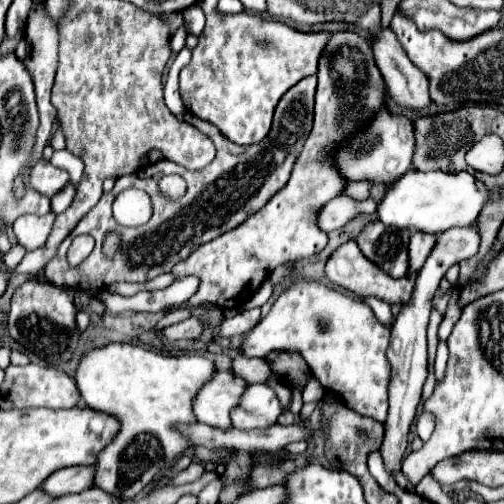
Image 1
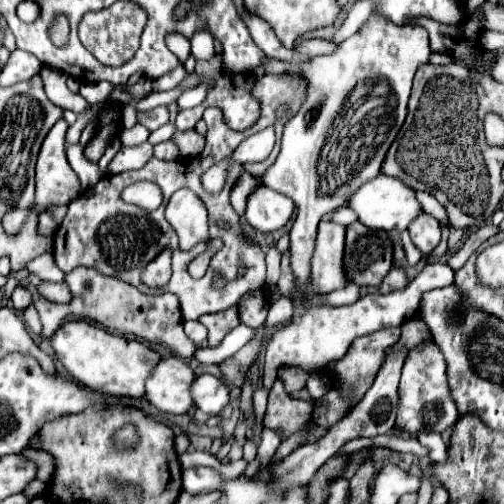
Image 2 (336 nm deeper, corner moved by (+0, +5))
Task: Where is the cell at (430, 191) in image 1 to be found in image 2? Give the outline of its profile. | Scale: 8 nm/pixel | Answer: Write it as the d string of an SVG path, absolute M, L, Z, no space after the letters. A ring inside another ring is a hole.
M378 175L376 179L364 183L348 201L348 207L358 215L358 221L370 229L382 229L382 231L404 231L414 215L422 209L420 203L414 197L414 191L406 187L402 181L386 175Z

